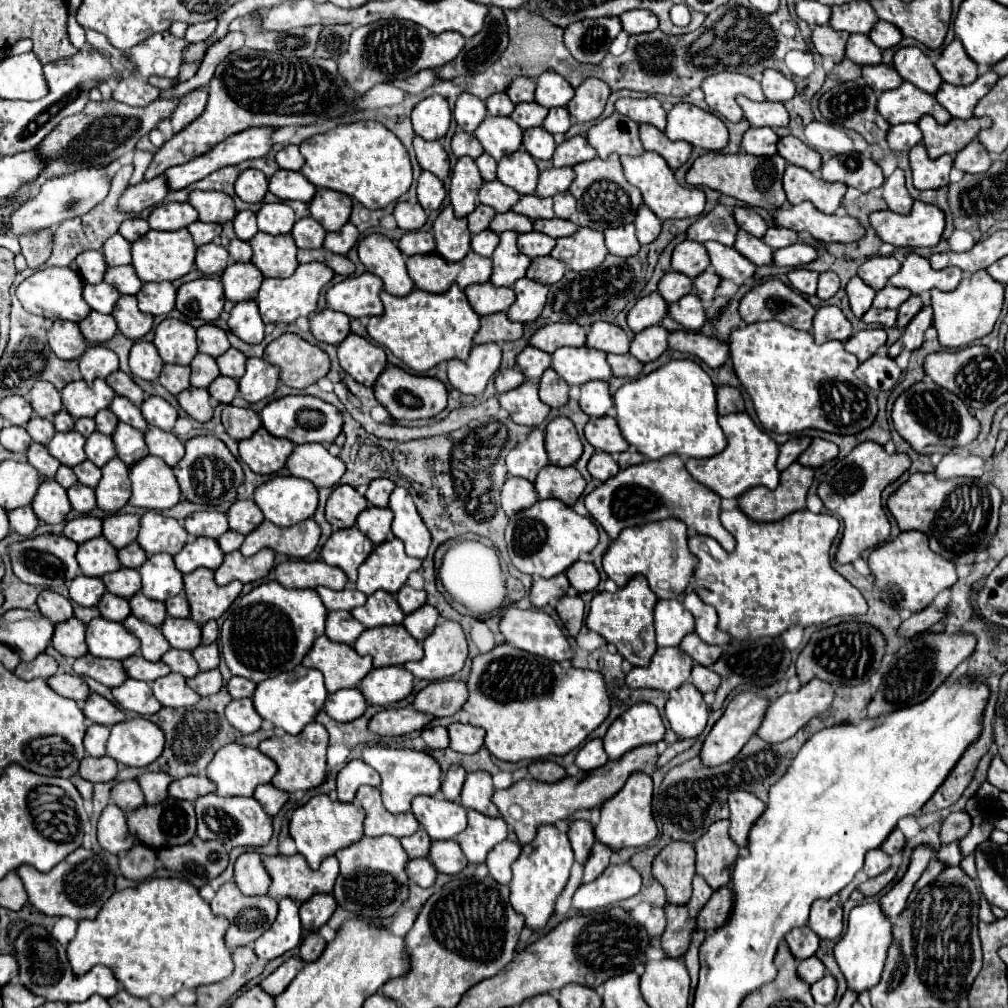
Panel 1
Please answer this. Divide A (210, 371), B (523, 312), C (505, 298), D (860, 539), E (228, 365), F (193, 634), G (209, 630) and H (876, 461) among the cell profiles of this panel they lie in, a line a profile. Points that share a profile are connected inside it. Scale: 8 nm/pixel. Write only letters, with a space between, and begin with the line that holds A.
A
B
C
D H
E
F
G

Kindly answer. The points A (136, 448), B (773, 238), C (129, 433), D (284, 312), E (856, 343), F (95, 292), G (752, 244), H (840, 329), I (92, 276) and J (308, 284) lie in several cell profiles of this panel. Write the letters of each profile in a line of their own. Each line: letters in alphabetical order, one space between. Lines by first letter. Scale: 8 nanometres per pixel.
A C
B
D J
E
F
G
H
I

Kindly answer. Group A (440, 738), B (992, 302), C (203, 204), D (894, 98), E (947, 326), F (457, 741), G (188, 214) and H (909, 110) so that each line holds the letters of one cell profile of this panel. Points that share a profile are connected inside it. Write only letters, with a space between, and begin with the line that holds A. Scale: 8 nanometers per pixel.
A
B E
C
D H
F
G

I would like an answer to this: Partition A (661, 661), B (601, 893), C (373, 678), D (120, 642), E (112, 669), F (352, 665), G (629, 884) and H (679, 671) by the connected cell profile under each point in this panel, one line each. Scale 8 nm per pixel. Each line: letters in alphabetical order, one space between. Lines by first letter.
A H
B G
C
D
E
F

